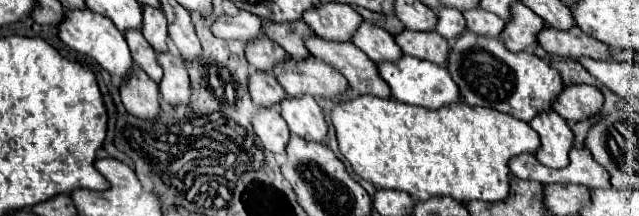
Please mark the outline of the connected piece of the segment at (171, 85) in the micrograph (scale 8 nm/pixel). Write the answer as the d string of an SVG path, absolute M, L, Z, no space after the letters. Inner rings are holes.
M157 52L157 60L163 68L163 78L159 82L161 98L171 106L187 104L191 86L183 58L177 52Z

